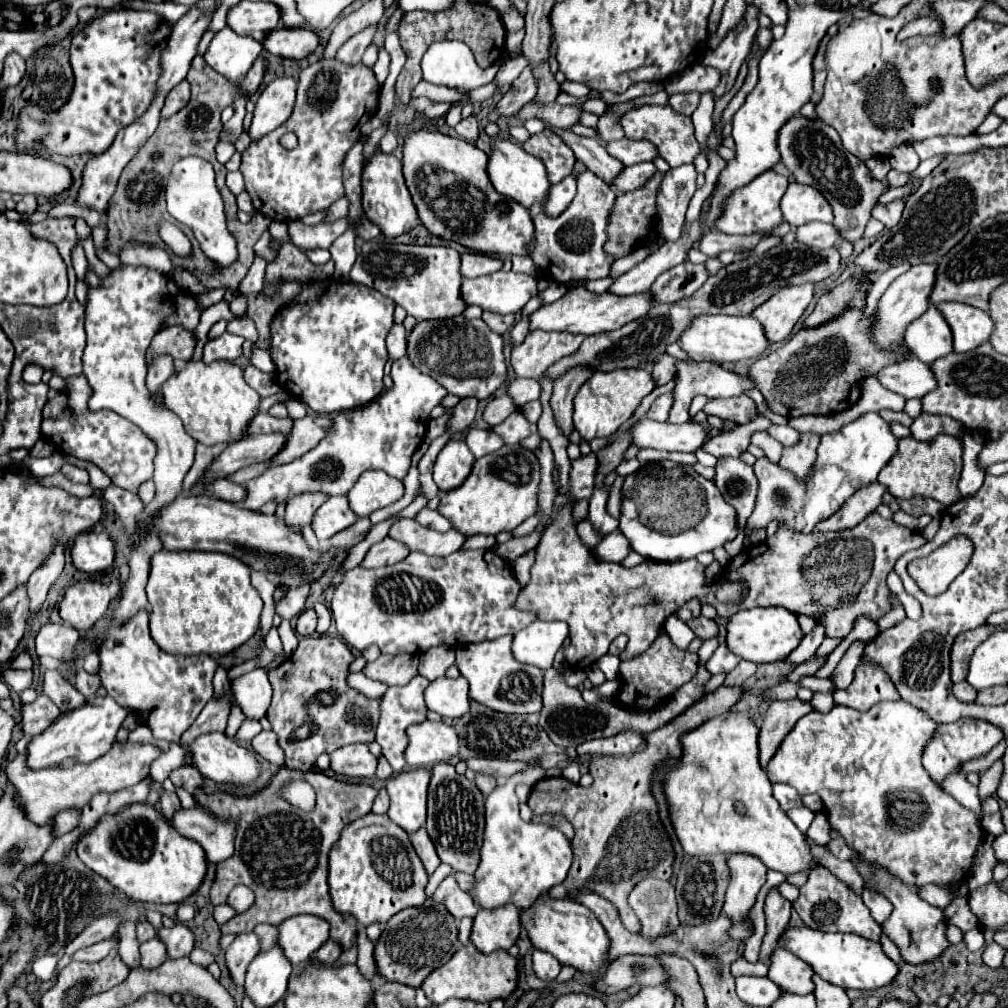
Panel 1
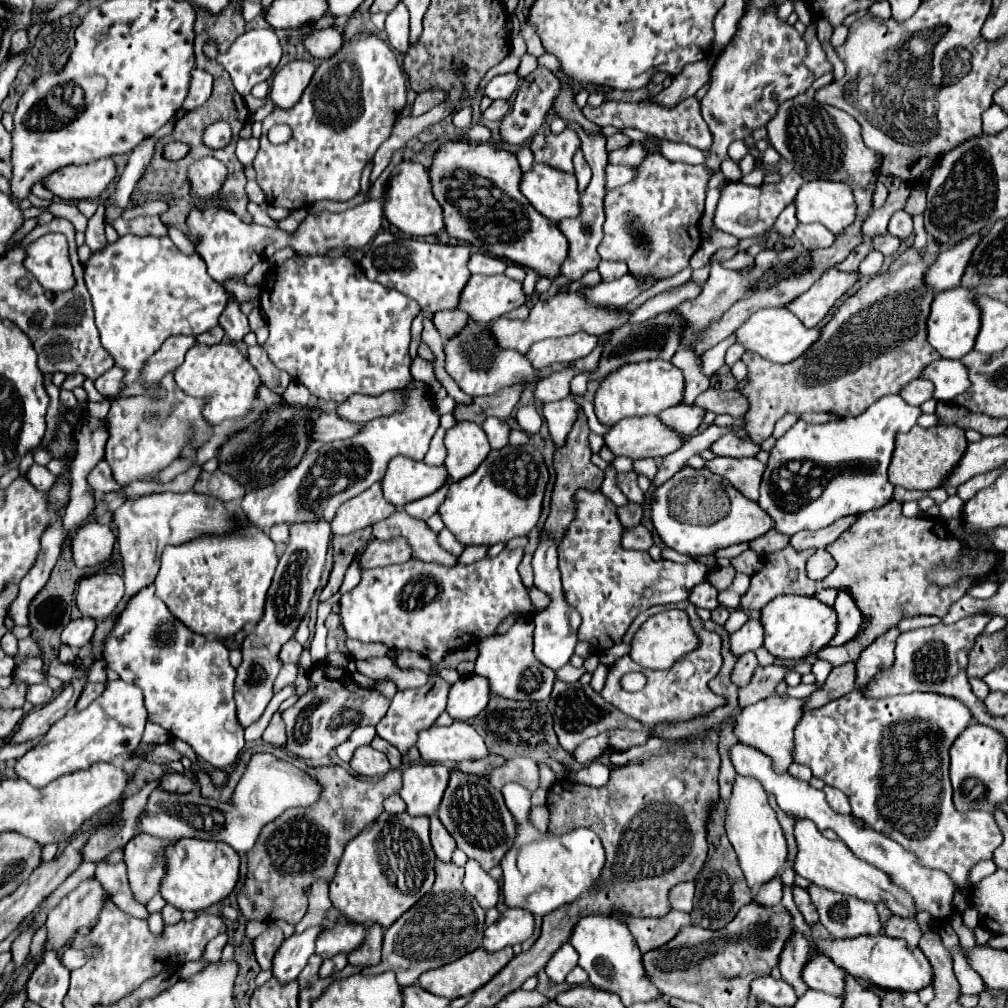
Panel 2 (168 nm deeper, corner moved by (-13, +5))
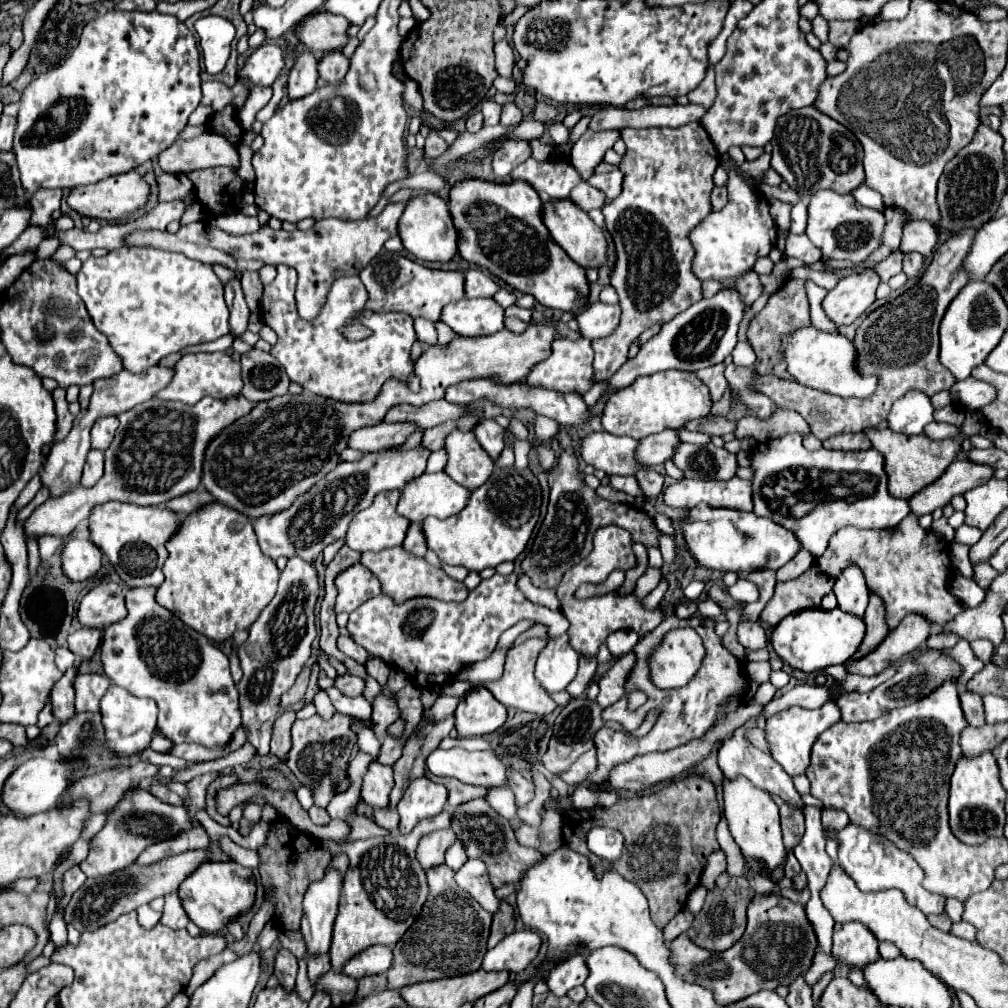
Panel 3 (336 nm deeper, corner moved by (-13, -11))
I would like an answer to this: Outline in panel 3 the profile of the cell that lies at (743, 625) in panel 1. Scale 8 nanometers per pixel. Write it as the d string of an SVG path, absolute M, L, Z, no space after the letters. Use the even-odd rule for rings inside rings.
M840 608L834 610L802 610L786 616L772 632L772 646L774 652L788 662L790 666L814 672L822 670L830 664L844 664L854 656L858 646L862 644L866 634L866 624L860 616L850 616L850 612L840 612Z

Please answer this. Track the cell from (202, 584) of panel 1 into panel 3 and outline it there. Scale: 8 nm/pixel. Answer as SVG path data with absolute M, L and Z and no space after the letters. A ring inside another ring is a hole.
M210 502L194 514L188 514L180 522L180 528L176 530L172 540L168 540L166 550L168 558L162 566L166 580L156 592L156 602L174 612L184 624L208 636L210 640L226 640L236 630L250 628L250 624L254 624L254 620L276 594L280 570L276 568L272 558L260 552L250 518L220 502Z

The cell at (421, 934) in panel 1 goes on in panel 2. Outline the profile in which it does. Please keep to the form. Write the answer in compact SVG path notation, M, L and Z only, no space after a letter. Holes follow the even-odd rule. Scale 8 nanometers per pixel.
M436 862L436 882L434 888L408 912L404 912L386 932L380 964L366 968L370 974L380 974L392 970L400 986L416 984L420 974L440 968L448 962L462 958L464 954L476 950L482 944L484 932L484 910L476 904L472 896L462 886L464 868L452 862Z

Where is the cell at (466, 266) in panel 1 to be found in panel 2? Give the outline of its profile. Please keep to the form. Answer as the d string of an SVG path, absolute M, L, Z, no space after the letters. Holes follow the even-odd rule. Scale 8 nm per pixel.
M472 254L468 268L472 274L502 274L506 270L506 260L496 258L496 256L488 256L488 254Z

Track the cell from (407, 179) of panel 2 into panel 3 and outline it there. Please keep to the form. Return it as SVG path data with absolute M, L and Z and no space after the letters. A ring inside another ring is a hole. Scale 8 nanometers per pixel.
M424 192L408 202L404 216L400 218L400 224L398 224L398 234L402 238L404 248L410 254L414 254L418 260L444 264L444 262L450 262L458 252L458 232L450 216L448 202L434 192Z

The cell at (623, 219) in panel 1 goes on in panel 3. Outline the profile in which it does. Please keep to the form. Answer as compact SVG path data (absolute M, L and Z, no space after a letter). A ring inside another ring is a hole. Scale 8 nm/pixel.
M692 122L680 128L626 128L622 132L622 140L626 144L626 154L620 162L620 172L624 174L622 194L608 202L602 212L606 218L606 228L612 234L616 244L618 262L612 272L612 286L620 296L622 320L614 334L604 340L594 340L592 348L596 352L594 358L594 380L610 378L624 362L630 344L654 324L666 324L682 310L690 308L694 302L702 300L700 280L690 270L690 262L694 256L694 248L690 244L688 232L712 210L710 206L710 190L714 188L712 174L720 164L720 156L702 128L700 122Z

